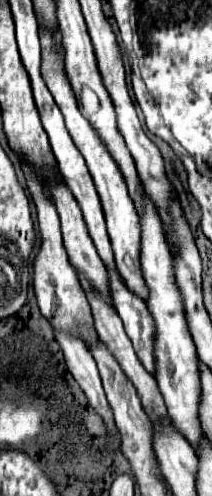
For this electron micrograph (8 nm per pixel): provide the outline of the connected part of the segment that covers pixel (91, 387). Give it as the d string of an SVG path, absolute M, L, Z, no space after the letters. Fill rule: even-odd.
M54 330L54 334L56 334L56 340L62 346L68 370L72 372L72 376L76 378L76 382L84 390L90 406L104 420L108 436L116 436L118 430L116 430L114 418L112 418L112 408L108 406L108 400L104 398L104 388L102 388L100 374L98 374L98 368L96 368L96 362L92 358L92 354L88 354L88 350L82 344L82 340L76 338L74 334L58 332L58 330Z

